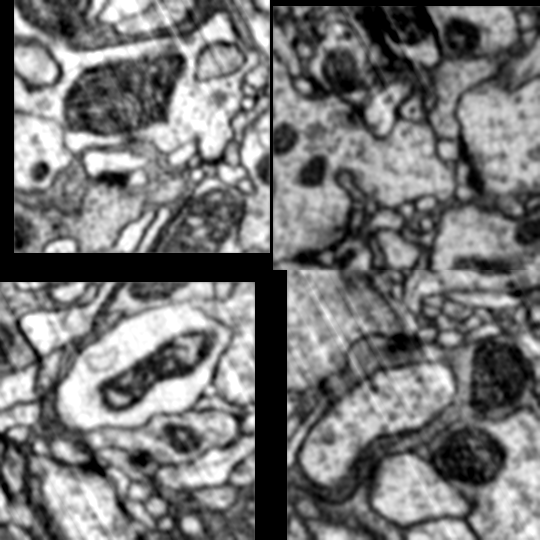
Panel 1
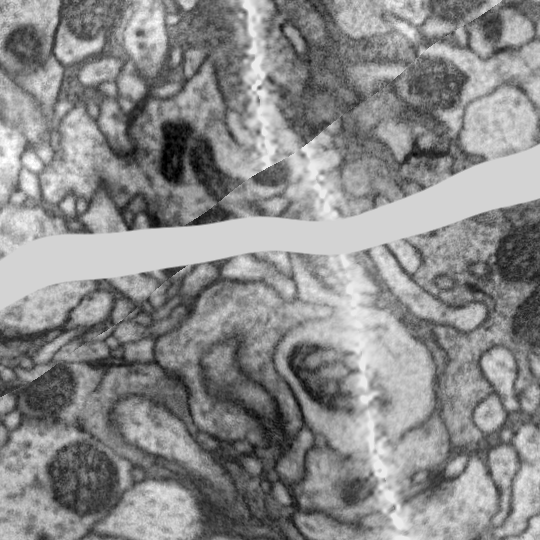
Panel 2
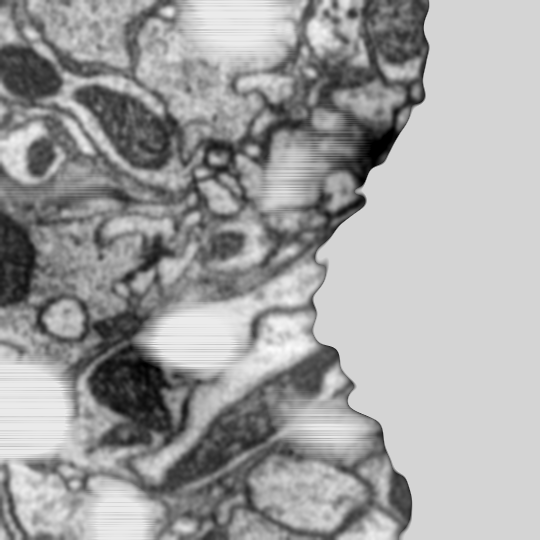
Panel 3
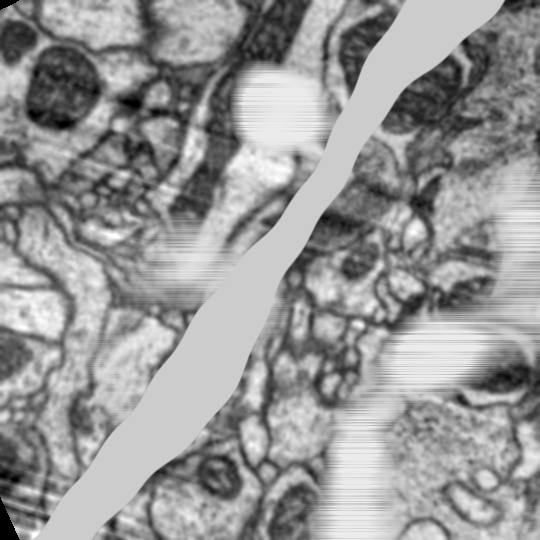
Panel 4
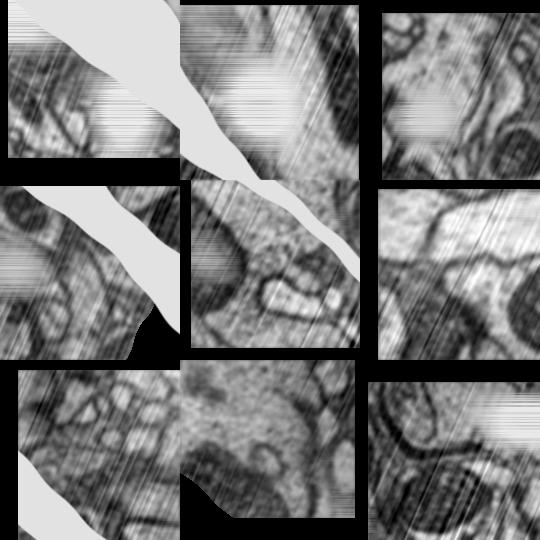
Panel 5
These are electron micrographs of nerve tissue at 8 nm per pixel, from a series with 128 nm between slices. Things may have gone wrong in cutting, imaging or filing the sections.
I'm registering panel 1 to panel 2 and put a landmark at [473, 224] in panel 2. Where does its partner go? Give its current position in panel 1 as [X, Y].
[66, 195]

